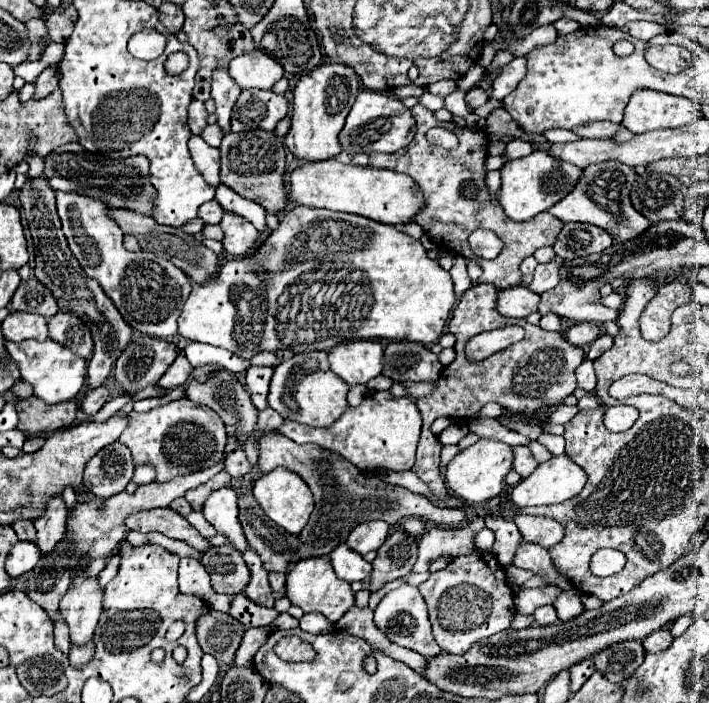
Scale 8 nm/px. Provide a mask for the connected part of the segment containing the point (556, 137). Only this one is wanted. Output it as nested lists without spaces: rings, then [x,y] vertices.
[[[549,129],[549,131],[543,131],[543,135],[549,143],[565,143],[565,141],[577,141],[579,139],[573,131],[565,131],[565,129]]]

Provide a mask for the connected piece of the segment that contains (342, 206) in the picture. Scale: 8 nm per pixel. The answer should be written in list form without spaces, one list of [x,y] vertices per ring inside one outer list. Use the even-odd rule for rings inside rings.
[[[329,159],[297,167],[293,173],[289,173],[287,181],[289,197],[299,205],[355,213],[385,225],[411,223],[413,217],[425,207],[425,199],[419,185],[409,175],[389,169],[343,165],[335,159]]]

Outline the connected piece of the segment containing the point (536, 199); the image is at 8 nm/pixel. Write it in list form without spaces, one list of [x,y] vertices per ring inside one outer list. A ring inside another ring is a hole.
[[[533,151],[527,157],[513,159],[503,165],[501,169],[503,185],[499,189],[497,199],[513,221],[527,221],[535,217],[537,213],[547,211],[551,205],[559,203],[563,197],[567,197],[579,183],[581,175],[583,175],[581,167],[559,161],[553,155],[549,155],[547,151]]]

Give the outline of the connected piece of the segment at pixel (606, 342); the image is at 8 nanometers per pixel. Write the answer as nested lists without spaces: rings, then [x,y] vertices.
[[[603,333],[601,337],[597,337],[591,345],[589,345],[589,351],[587,351],[587,359],[595,361],[599,355],[603,355],[609,347],[613,345],[613,337],[609,333]]]

